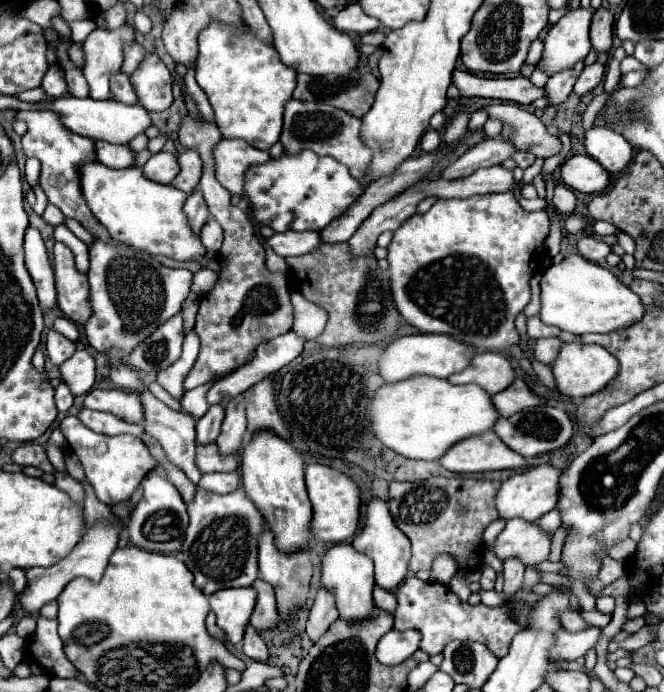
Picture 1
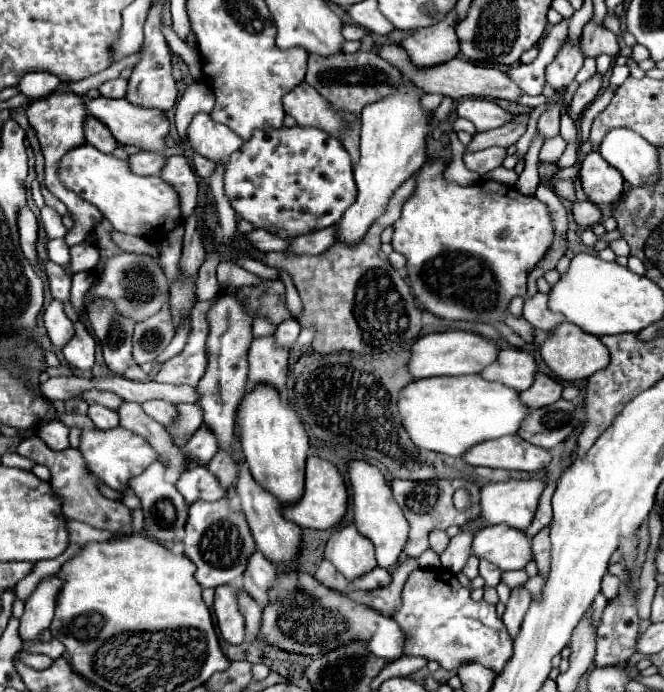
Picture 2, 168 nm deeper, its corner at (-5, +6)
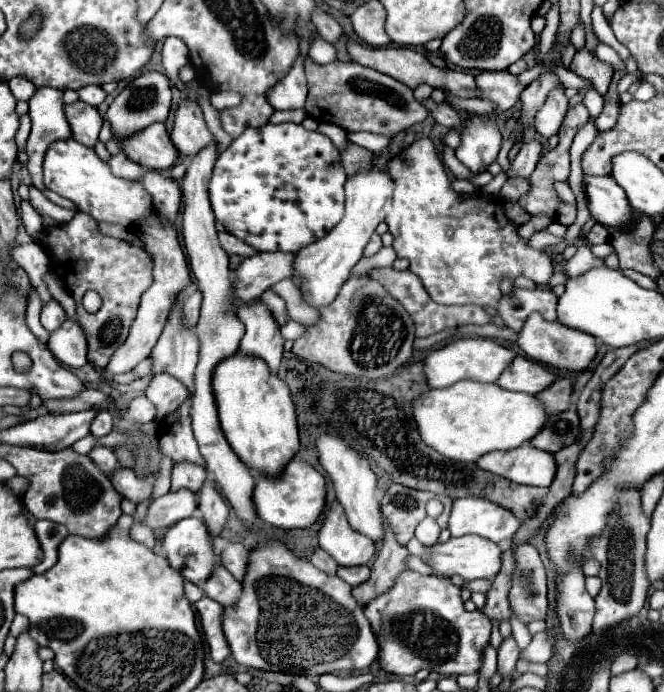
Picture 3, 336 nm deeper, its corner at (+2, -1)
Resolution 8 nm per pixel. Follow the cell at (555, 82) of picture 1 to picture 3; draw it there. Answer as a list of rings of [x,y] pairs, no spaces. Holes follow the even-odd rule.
[[[531,141],[531,143],[523,143],[519,155],[511,161],[511,167],[505,171],[507,179],[529,179],[529,175],[535,171],[535,165],[541,157],[541,143]]]

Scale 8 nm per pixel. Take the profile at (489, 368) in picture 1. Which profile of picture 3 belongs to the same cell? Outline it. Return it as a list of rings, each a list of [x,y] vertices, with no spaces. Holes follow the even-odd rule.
[[[515,357],[509,369],[503,371],[497,385],[509,391],[523,391],[537,395],[545,391],[553,381],[557,381],[557,373],[553,373],[549,367],[531,361],[527,357]]]

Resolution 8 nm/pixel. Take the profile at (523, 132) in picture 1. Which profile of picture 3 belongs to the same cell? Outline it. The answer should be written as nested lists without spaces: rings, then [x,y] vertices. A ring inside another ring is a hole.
[[[431,97],[423,101],[423,105],[427,107],[427,111],[433,115],[433,119],[439,123],[439,125],[445,125],[445,127],[461,127],[461,115],[459,111],[455,111],[451,105],[447,103],[435,103]]]

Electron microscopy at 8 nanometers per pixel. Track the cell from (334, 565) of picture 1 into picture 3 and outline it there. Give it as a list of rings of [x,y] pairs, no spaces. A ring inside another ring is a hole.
[[[339,501],[331,503],[321,523],[319,547],[325,549],[339,565],[363,565],[375,553],[373,539],[351,529]]]

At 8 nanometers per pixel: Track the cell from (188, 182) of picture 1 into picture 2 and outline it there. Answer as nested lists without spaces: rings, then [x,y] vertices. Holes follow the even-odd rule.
[[[170,156],[166,166],[162,168],[160,176],[172,184],[178,194],[180,194],[180,206],[182,206],[182,216],[190,216],[196,208],[196,198],[198,198],[198,180],[196,174],[188,162],[186,156]]]

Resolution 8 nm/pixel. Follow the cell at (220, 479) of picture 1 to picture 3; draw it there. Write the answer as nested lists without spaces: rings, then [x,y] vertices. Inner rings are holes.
[[[181,489],[177,493],[167,493],[149,505],[143,525],[151,527],[151,529],[171,527],[177,521],[193,515],[195,509],[197,509],[197,495],[191,493],[189,489]]]

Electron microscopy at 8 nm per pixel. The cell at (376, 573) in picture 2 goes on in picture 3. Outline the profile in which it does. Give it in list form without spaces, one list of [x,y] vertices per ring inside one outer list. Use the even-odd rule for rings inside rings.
[[[361,565],[361,567],[339,567],[339,569],[337,569],[337,575],[339,575],[343,581],[347,581],[349,585],[357,587],[359,583],[363,583],[363,581],[369,579],[371,571],[369,571],[367,565]]]

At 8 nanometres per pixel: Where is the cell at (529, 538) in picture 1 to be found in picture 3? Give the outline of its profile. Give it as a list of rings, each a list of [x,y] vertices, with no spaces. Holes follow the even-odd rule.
[[[463,535],[457,539],[451,537],[447,543],[435,543],[427,547],[427,551],[429,551],[429,567],[437,575],[445,575],[445,577],[461,575],[465,581],[493,579],[501,569],[501,549],[493,541],[477,535]]]

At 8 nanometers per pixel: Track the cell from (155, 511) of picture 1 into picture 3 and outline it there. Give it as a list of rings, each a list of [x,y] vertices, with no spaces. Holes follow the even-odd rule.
[[[117,467],[111,473],[111,483],[125,499],[131,499],[135,503],[147,499],[153,491],[153,485],[149,481],[139,479],[129,467]]]

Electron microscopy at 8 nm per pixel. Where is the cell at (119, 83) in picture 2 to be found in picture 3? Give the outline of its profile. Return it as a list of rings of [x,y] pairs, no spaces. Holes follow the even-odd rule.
[[[87,85],[87,87],[81,87],[81,89],[77,89],[77,93],[79,93],[79,99],[81,101],[85,101],[85,103],[89,103],[89,105],[99,105],[99,103],[103,103],[103,99],[105,99],[105,91],[101,89],[101,87],[97,87],[97,85]]]

